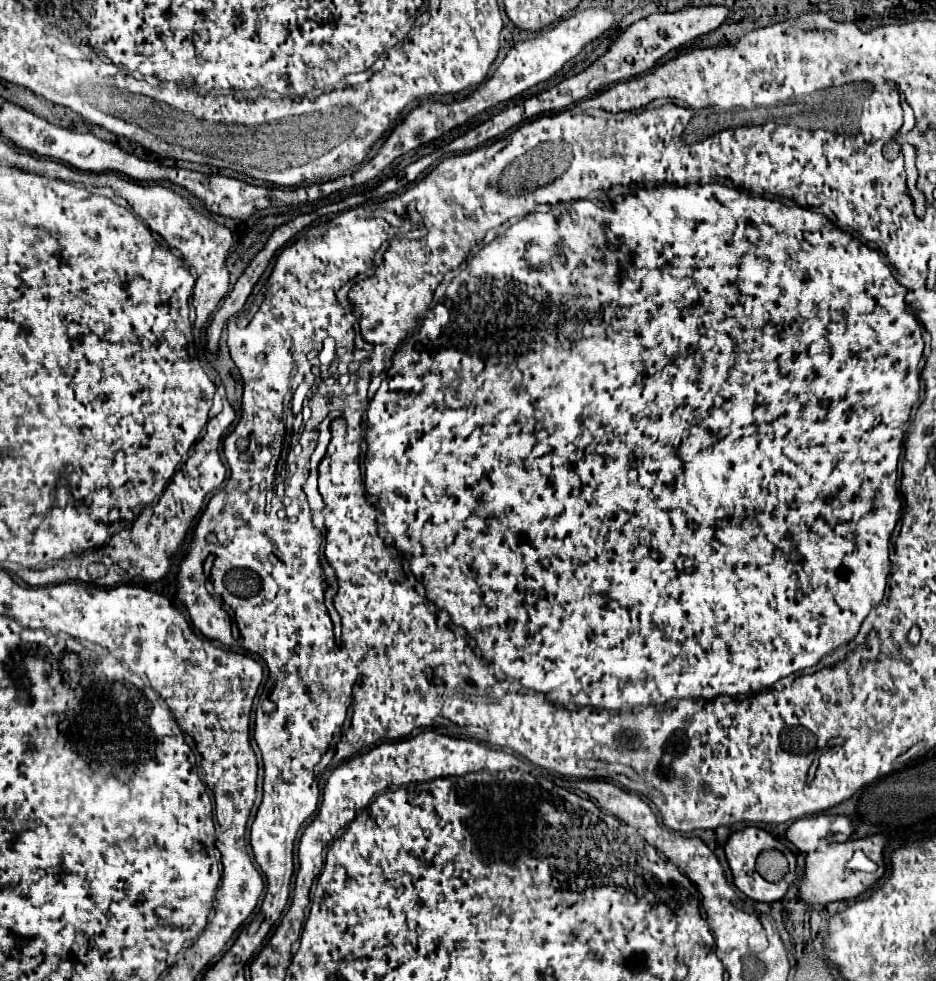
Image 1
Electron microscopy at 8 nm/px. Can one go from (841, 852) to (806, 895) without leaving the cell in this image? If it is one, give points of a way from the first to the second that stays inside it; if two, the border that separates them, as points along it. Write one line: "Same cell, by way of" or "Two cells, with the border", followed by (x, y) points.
Same cell, by way of (823, 875)

